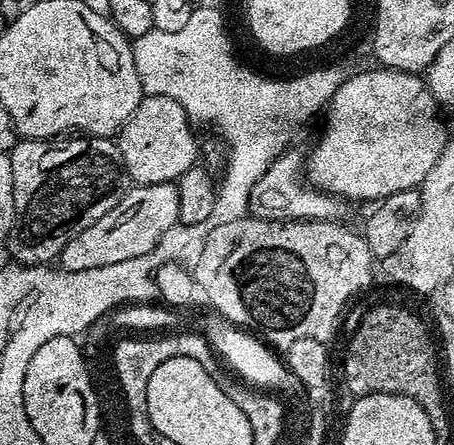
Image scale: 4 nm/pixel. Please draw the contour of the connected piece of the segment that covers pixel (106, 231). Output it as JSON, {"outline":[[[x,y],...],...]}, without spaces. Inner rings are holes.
{"outline":[[[159,183],[158,185],[132,185],[122,197],[122,201],[118,205],[114,205],[114,209],[110,209],[110,213],[106,213],[106,217],[98,217],[98,221],[94,221],[94,225],[90,225],[90,229],[82,229],[82,233],[78,233],[78,237],[74,237],[60,251],[58,263],[63,270],[77,271],[78,269],[98,269],[98,265],[114,265],[118,261],[130,261],[134,257],[142,257],[152,252],[155,247],[162,241],[162,237],[166,237],[166,229],[170,229],[175,223],[179,223],[178,217],[178,189],[176,183]]]}

